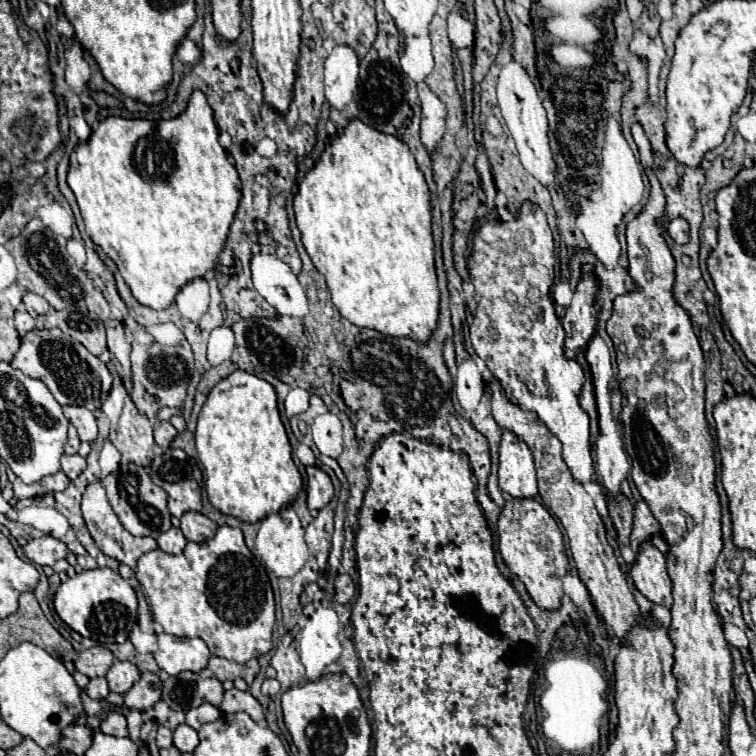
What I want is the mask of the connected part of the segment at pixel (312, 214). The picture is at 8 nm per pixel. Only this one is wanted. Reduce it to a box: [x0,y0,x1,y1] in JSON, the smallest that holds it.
[293,119,439,339]

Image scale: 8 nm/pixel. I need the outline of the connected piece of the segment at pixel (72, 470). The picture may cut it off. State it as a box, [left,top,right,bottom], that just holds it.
[61,455,85,479]

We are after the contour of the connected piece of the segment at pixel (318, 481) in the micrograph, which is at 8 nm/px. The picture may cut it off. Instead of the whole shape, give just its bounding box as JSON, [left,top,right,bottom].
[307,467,333,511]

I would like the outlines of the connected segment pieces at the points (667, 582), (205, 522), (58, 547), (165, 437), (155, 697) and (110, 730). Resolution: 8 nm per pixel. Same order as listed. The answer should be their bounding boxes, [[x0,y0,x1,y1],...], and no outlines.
[[629,541,671,609],[181,513,217,541],[23,535,69,567],[155,421,177,449],[125,671,163,711],[101,711,127,737]]

